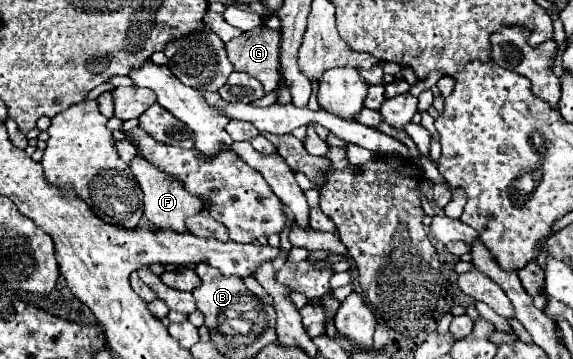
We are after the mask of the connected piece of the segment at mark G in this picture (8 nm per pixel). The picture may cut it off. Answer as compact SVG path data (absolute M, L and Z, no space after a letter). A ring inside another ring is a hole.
M257 26L241 36L225 42L225 52L237 72L255 76L265 92L273 92L281 84L279 72L279 32Z

